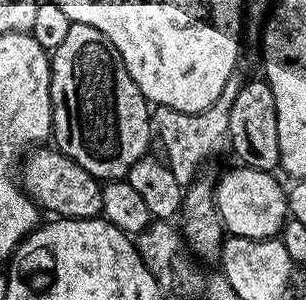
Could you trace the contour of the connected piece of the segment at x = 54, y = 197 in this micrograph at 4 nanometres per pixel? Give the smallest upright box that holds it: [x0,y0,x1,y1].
[22,146,102,220]

